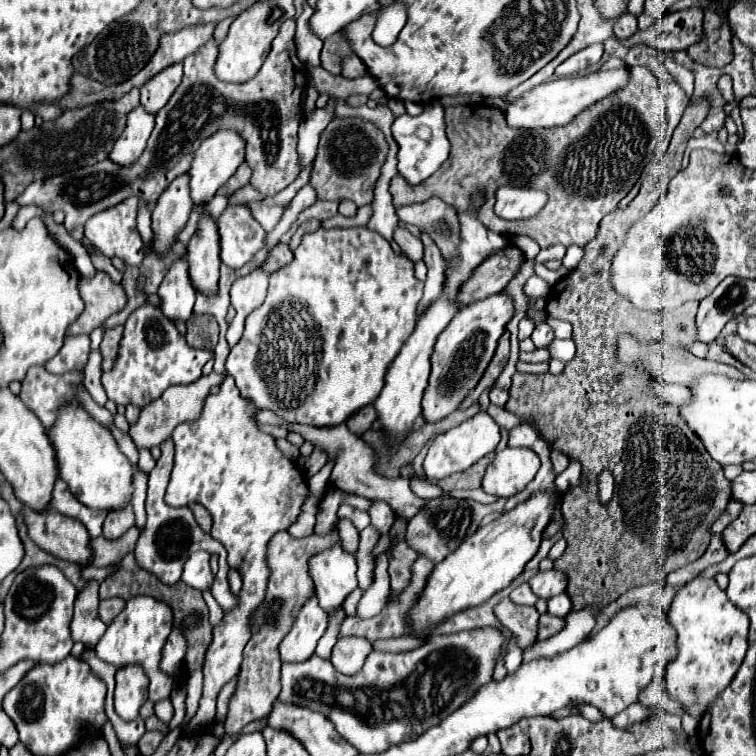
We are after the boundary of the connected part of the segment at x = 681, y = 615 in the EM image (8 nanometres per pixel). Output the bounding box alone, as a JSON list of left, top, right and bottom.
[667,576,749,718]

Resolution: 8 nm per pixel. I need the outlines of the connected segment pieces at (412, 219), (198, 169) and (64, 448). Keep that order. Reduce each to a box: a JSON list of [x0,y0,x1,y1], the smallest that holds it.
[[395,196,459,258],[189,128,245,204],[47,404,133,512]]

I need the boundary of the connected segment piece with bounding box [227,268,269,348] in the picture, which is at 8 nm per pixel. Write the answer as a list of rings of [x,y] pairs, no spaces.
[[[257,268],[251,274],[239,278],[231,286],[231,304],[237,310],[237,314],[227,330],[229,348],[233,348],[239,342],[239,338],[245,330],[243,326],[245,326],[245,318],[249,316],[249,312],[263,304],[265,292],[267,292],[267,282],[269,282],[269,274],[263,272],[261,268]]]

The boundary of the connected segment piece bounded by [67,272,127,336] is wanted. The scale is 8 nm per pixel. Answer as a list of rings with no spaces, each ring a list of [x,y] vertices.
[[[97,272],[91,278],[79,278],[79,294],[85,302],[83,314],[67,328],[67,334],[91,334],[101,326],[111,314],[119,312],[127,296],[121,284],[113,284],[105,272]]]

